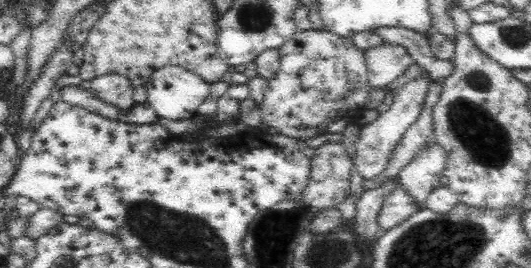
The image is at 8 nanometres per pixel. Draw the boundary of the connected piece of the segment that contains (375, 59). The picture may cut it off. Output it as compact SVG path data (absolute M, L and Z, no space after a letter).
M381 46L365 50L368 85L371 89L386 89L415 61L408 52L397 46Z

